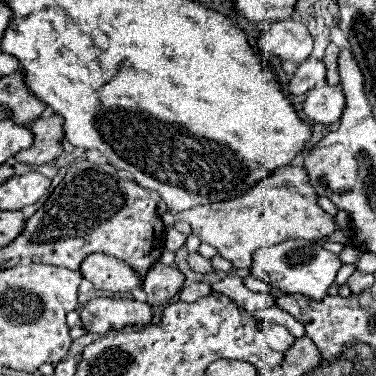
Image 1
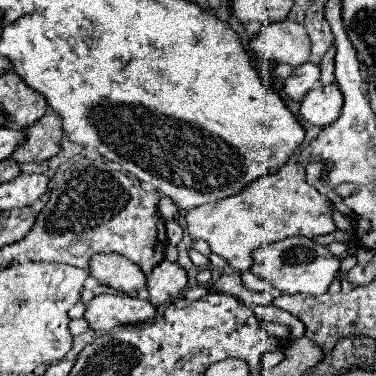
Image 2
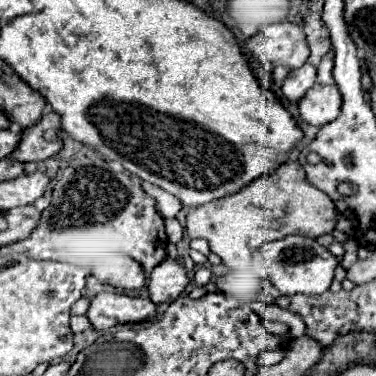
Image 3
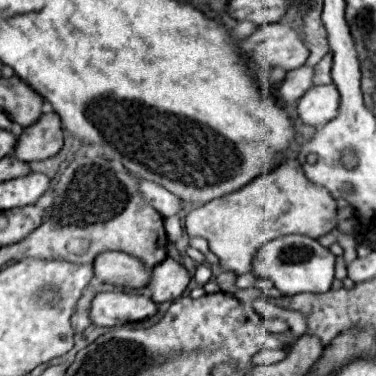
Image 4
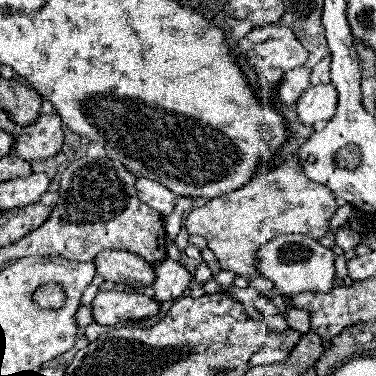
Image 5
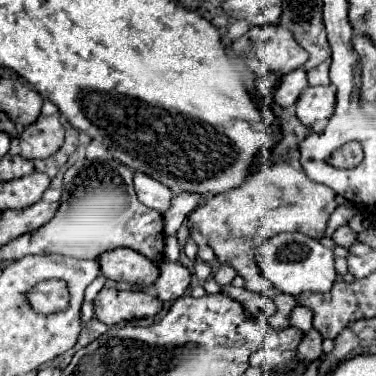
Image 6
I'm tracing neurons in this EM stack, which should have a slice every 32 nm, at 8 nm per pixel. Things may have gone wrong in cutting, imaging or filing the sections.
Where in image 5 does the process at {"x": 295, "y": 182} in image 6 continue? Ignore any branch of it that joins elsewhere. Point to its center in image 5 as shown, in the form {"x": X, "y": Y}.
{"x": 279, "y": 200}

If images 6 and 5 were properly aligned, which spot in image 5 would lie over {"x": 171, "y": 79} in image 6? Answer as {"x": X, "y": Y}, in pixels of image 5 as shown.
{"x": 171, "y": 79}

